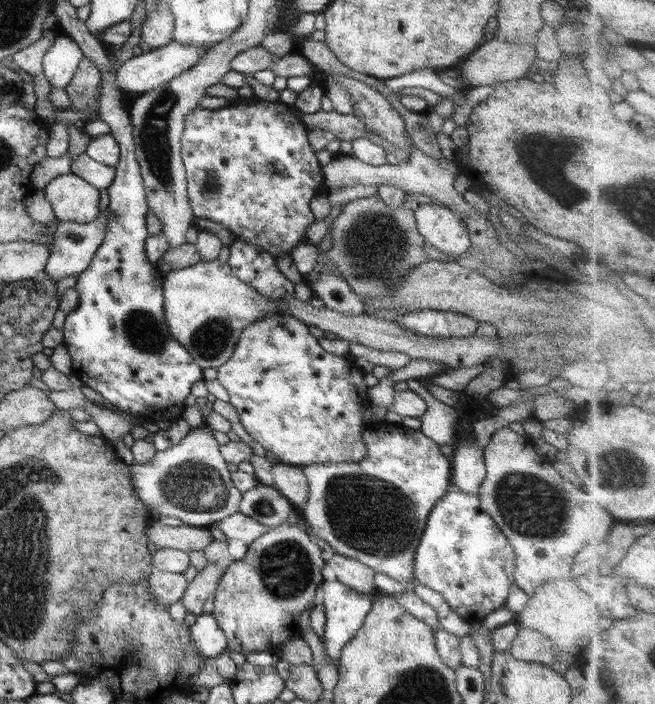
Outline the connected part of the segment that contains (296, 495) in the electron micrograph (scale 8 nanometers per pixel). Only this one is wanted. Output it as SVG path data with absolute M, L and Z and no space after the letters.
M279 463L273 466L271 472L274 488L296 509L302 508L309 496L309 485L301 467Z

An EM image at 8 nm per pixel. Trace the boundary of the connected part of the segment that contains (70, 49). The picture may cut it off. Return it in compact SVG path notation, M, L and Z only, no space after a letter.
M70 36L57 37L43 59L43 70L50 86L64 90L76 73L84 54Z

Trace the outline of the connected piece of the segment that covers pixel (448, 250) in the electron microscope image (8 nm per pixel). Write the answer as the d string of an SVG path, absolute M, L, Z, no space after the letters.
M422 204L414 211L417 229L430 246L457 260L471 247L462 217L446 206Z

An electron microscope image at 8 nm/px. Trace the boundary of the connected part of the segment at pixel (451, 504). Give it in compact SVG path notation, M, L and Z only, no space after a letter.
M452 484L448 488L448 493L441 500L438 500L438 503L432 508L432 512L430 512L426 520L423 536L419 541L416 554L414 555L414 577L416 580L442 594L445 602L452 608L452 611L456 612L463 620L469 623L478 623L490 614L490 612L499 610L505 604L506 597L510 593L510 585L514 585L514 567L516 567L516 554L514 554L512 546L508 543L506 536L502 535L502 531L498 529L498 525L494 522L494 519L482 511L478 496L466 495L459 492L457 487Z

